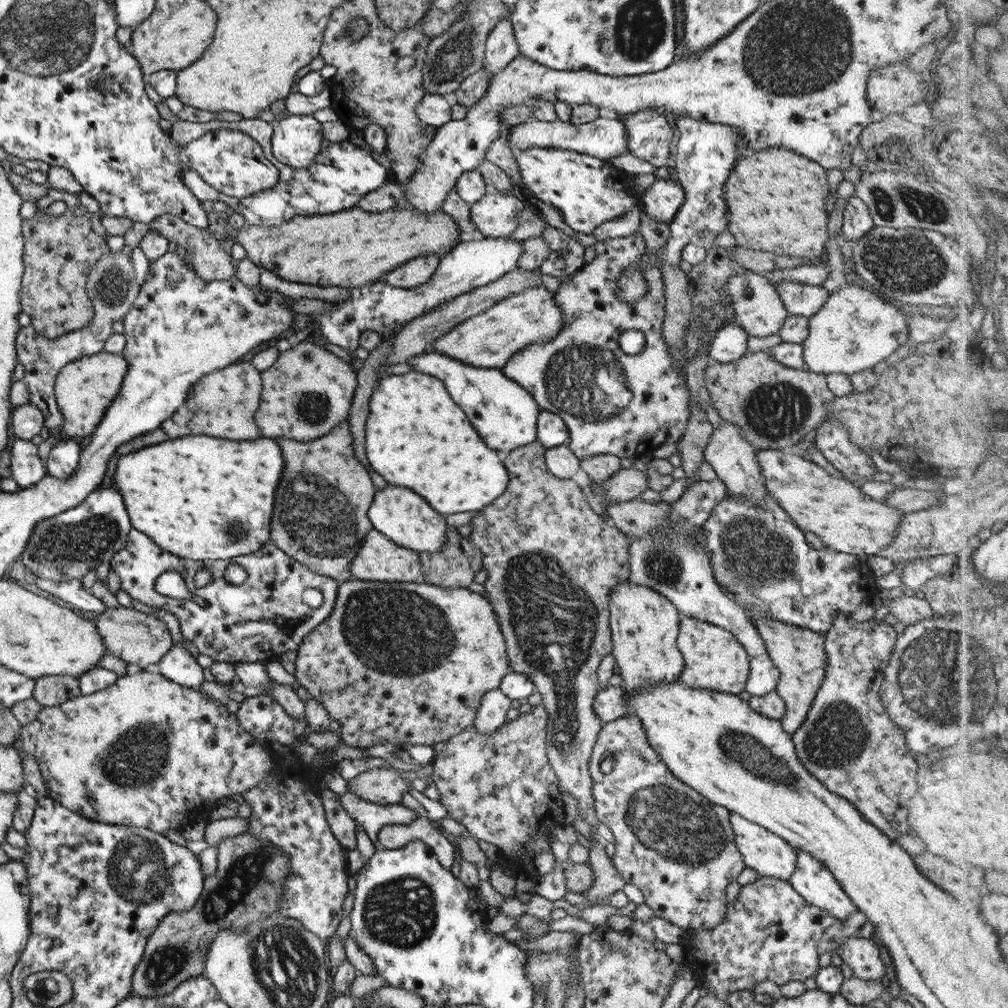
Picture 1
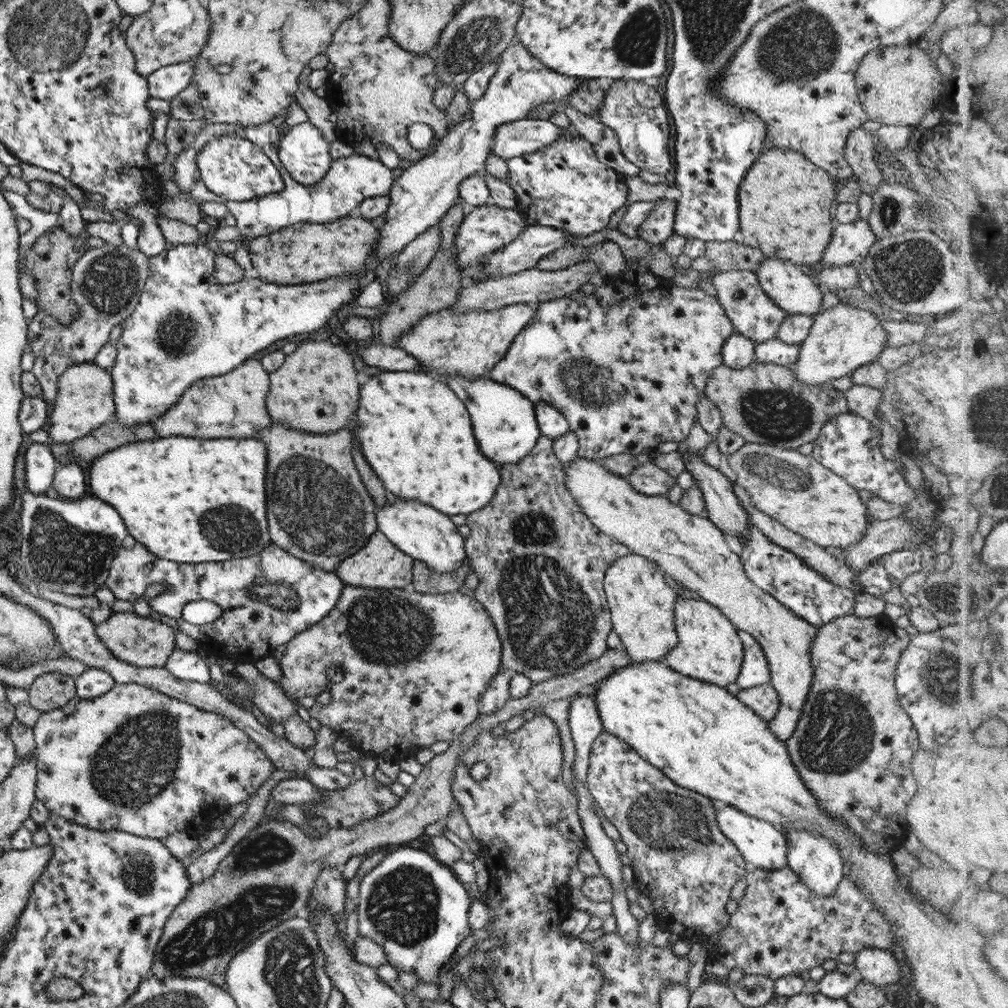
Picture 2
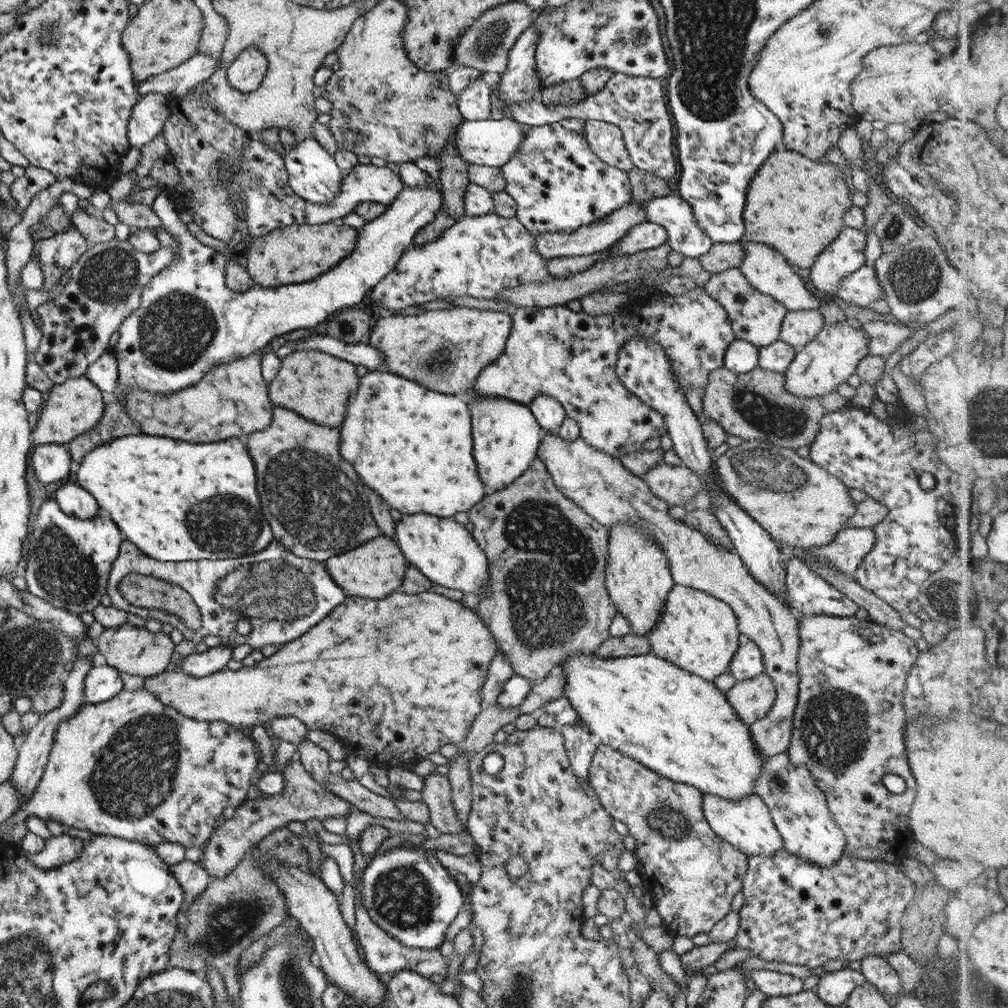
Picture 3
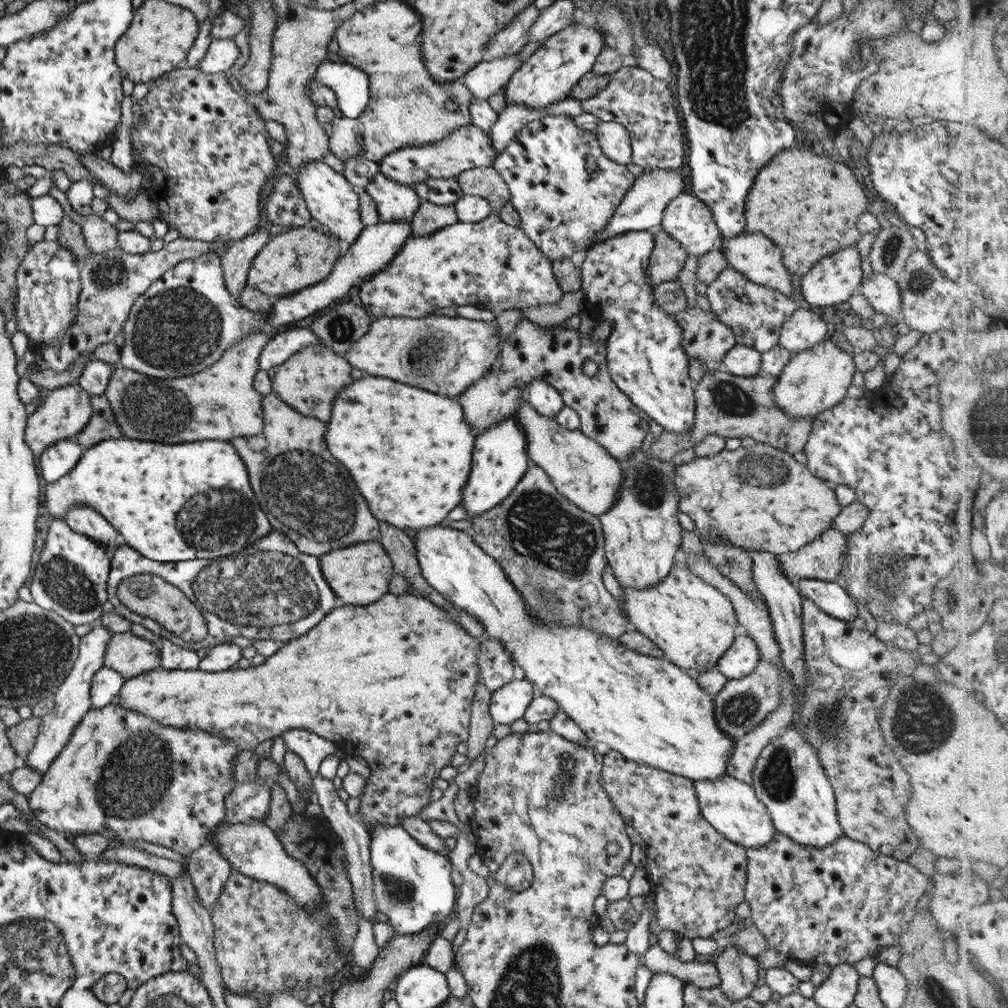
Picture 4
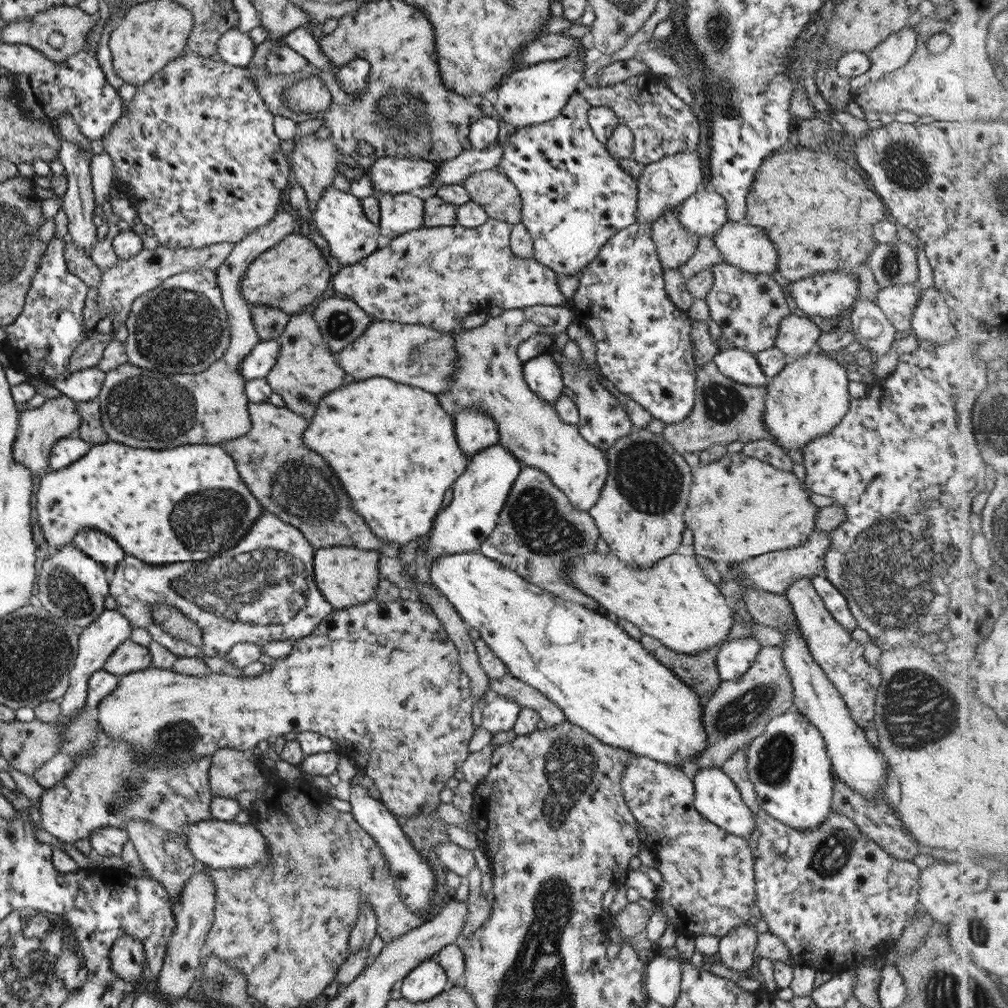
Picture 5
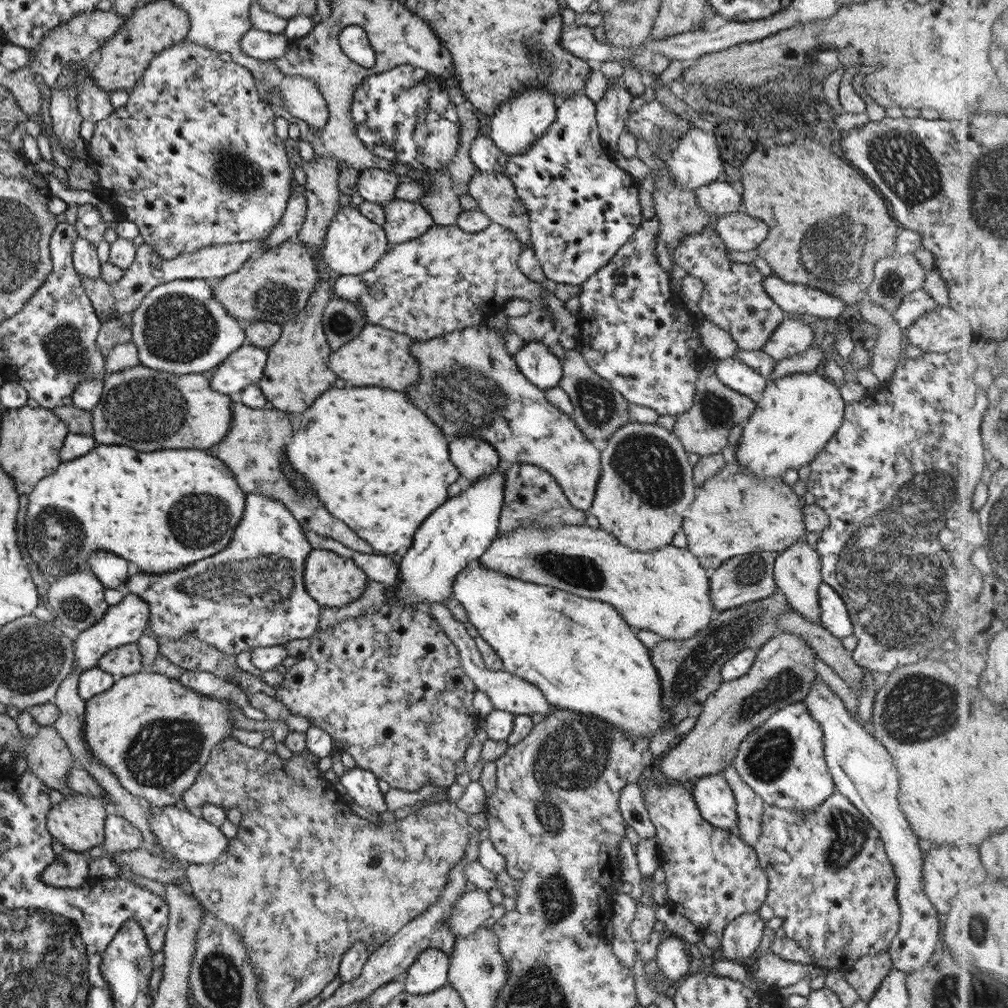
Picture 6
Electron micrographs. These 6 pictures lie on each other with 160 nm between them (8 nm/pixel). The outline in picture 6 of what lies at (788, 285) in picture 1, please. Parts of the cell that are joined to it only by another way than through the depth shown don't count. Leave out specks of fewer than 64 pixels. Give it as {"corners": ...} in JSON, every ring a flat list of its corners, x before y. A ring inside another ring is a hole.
{"corners":[[733,211,715,218,712,224,719,240,729,251,755,251,767,236,767,226,747,213]]}

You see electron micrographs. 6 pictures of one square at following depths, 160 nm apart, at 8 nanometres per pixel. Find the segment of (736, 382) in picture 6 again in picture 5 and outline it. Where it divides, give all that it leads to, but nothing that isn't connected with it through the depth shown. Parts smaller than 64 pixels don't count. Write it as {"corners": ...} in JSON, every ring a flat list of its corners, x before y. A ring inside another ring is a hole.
{"corners":[[728,346,719,350,712,362,723,376,739,384,764,386,768,383,753,353]]}

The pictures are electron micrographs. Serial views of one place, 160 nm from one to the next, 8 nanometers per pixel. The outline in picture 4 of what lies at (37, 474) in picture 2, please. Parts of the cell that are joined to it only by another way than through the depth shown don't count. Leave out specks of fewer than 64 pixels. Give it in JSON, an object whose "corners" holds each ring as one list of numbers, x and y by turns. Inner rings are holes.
{"corners":[[73,438,63,439,49,445,38,456,39,472,47,483,55,482,77,464,83,451]]}

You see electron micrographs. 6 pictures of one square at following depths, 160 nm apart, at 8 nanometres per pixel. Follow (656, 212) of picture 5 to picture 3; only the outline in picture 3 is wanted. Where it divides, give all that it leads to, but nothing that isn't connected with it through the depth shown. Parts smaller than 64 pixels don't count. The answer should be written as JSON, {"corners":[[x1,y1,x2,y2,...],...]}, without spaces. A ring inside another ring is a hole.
{"corners":[[630,201,602,219,580,226,573,232,544,232,543,234,538,234,534,237,533,247,543,259,593,254,617,242,632,226,645,222,646,214,644,211,644,204,635,204,635,202]]}

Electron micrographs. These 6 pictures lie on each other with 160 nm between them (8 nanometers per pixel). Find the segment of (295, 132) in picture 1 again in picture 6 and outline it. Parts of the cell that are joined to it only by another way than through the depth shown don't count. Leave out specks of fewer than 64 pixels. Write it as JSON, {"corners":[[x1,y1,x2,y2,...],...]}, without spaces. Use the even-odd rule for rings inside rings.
{"corners":[[340,206,327,225,322,248,322,259,336,274,359,275,375,267,379,257,390,245,380,225,367,220,356,207]]}

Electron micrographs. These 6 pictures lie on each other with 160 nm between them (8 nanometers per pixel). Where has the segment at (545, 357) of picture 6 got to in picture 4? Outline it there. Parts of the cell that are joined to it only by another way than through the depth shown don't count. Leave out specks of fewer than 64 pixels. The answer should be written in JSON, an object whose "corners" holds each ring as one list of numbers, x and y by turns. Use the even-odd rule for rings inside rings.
{"corners":[[531,379,525,386,525,398,539,416,547,418,554,418,564,405,559,392,541,379]]}

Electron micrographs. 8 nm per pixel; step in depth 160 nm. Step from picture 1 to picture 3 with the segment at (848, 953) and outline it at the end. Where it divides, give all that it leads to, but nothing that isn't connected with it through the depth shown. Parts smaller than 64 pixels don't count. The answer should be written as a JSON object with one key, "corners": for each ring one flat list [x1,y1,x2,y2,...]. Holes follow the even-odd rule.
{"corners":[[883,955,866,956,860,960,859,972,865,980,872,984,886,999,902,993,899,975,884,959]]}

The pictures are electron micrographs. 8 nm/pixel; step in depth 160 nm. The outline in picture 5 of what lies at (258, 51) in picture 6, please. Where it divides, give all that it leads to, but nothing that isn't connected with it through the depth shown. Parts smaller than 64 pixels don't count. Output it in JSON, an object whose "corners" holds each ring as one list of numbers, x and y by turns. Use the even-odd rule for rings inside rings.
{"corners":[[236,26,226,30,216,42,216,52,225,64,247,67,256,46,247,33,242,33]]}

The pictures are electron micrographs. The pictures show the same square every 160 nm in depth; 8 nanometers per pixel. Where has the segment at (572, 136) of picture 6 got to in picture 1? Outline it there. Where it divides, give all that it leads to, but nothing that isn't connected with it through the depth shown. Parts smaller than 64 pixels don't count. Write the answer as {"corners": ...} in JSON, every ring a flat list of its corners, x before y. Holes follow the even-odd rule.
{"corners":[[550,147,517,151,515,161,523,187,543,205,557,211,576,233,592,234,600,224,627,214,635,206,627,174,603,159]]}

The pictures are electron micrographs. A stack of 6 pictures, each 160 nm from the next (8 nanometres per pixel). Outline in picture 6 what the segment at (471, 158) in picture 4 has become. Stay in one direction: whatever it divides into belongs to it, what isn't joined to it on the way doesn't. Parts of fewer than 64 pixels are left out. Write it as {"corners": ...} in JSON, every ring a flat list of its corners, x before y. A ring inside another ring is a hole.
{"corners":[[365,169,357,177,356,192,363,201,381,203,393,200,393,194,399,186,400,178,389,171]]}

